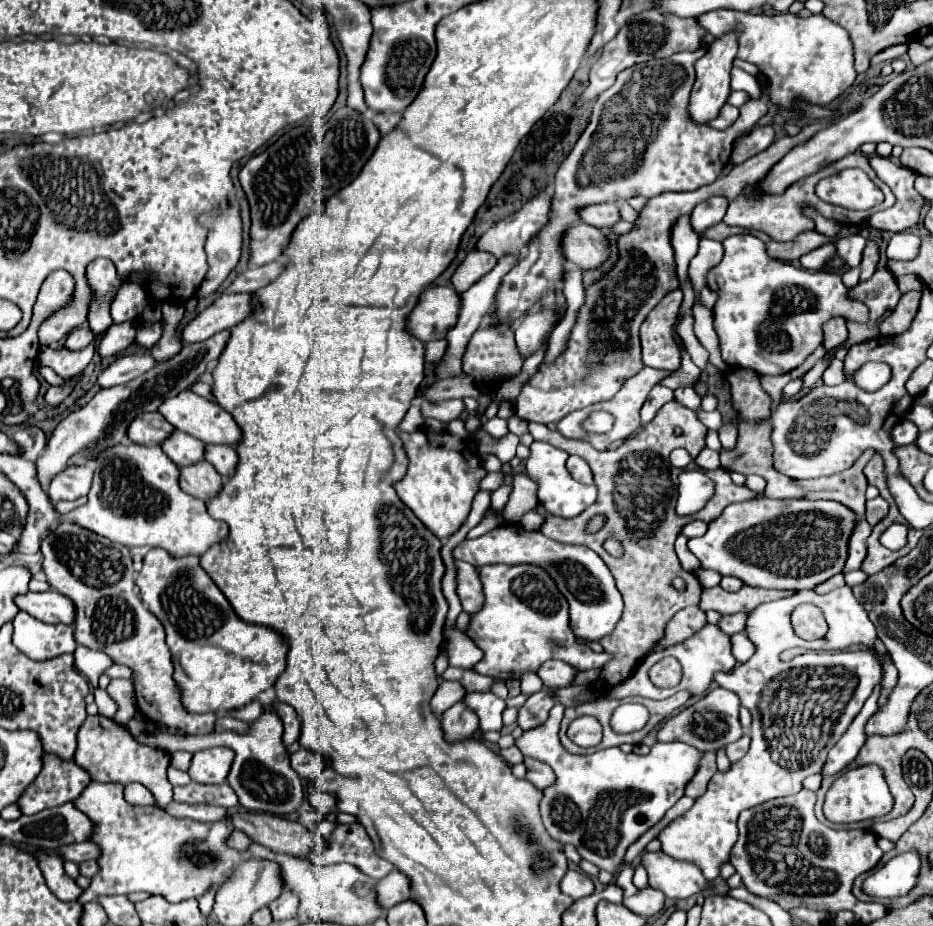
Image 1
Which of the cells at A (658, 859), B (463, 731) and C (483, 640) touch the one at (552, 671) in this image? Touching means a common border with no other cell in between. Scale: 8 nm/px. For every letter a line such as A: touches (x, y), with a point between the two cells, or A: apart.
A: apart
B: apart
C: touches (559, 660)

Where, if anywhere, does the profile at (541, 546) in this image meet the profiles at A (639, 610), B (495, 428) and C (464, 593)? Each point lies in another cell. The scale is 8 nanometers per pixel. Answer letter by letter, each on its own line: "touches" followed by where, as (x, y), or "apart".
A: touches (607, 568)
B: apart
C: touches (466, 562)

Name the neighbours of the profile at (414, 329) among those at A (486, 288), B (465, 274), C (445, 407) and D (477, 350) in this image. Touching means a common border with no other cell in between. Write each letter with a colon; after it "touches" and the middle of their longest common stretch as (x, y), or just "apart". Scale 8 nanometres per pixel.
A: touches (457, 316)
B: touches (455, 289)
C: apart
D: apart

